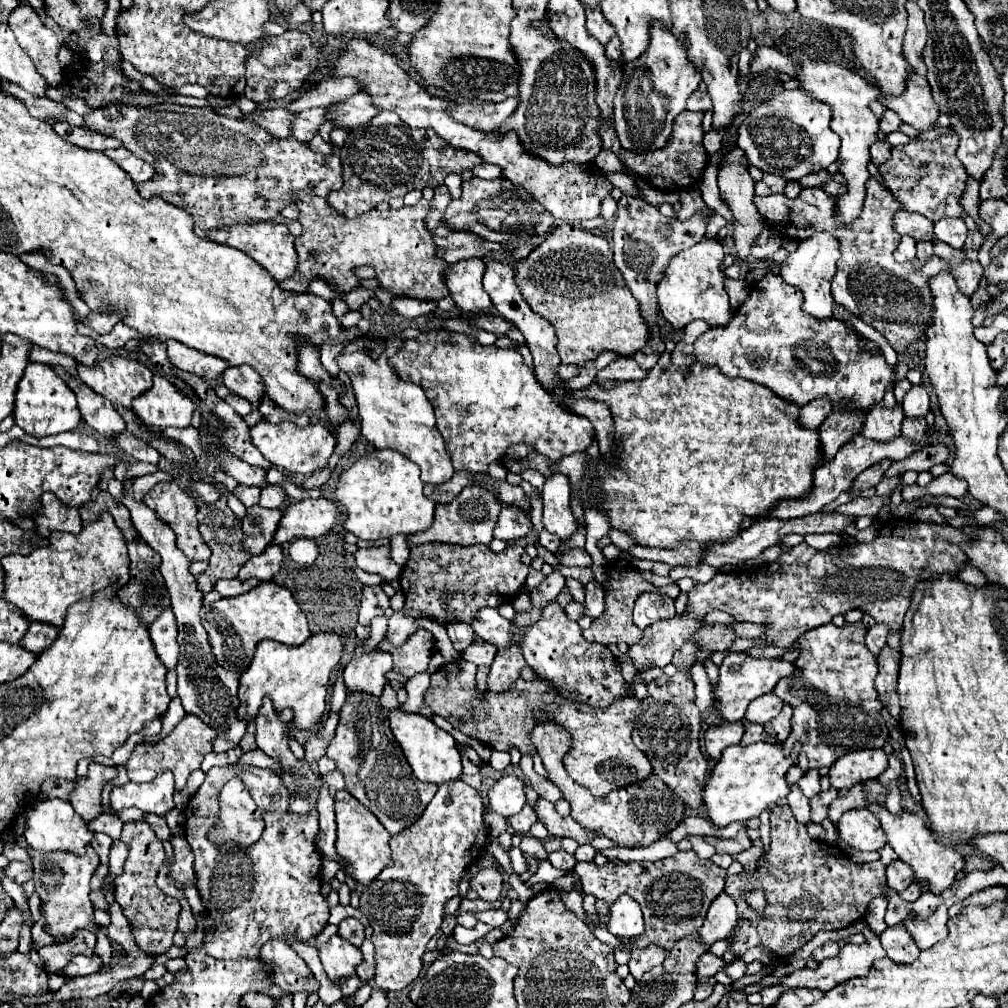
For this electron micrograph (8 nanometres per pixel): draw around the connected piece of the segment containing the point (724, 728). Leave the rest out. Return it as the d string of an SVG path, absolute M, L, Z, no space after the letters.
M719 722L711 728L707 728L705 732L705 750L711 758L719 760L721 752L727 748L727 746L733 746L733 744L739 744L741 738L745 734L745 726L743 722Z

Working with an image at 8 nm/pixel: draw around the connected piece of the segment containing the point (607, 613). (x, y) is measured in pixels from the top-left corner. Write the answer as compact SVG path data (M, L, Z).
M611 560L605 564L605 610L601 616L597 616L591 626L587 630L583 630L583 636L587 642L599 642L599 644L619 644L619 642L627 642L627 644L637 644L643 636L643 631L639 629L631 618L633 612L633 602L641 592L661 592L661 594L669 594L673 596L673 588L671 586L653 586L651 582L645 580L643 572L639 572L637 568L631 566L631 562L623 562L623 560Z

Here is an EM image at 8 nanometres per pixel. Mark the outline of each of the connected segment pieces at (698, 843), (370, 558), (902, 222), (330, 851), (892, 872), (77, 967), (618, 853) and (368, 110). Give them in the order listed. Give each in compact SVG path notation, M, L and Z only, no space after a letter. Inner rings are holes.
M687 836L687 840L691 840L693 850L695 850L701 858L709 858L709 856L713 856L713 854L715 854L713 846L709 846L701 836Z
M379 546L379 548L361 548L355 552L357 566L381 574L385 580L397 580L399 570L397 564L391 564L391 546Z
M897 210L895 216L893 216L893 228L899 230L899 234L909 234L913 236L915 240L921 240L921 238L929 238L933 240L933 222L927 220L925 216L919 216L919 214L913 214L913 212L907 212L907 210Z
M323 786L319 790L317 810L319 810L317 848L323 854L323 858L331 858L331 860L340 862L340 856L337 854L337 850L335 850L335 812L333 812L333 798L331 798L327 786Z
M895 860L895 862L891 862L891 864L887 866L887 884L889 884L889 888L901 892L901 890L905 890L913 880L915 880L915 878L913 878L913 870L911 870L911 866L907 866L903 860Z
M93 954L93 956L75 956L63 970L63 976L67 978L75 978L75 976L87 976L93 972L99 972L103 966L101 956Z
M667 838L657 840L647 848L621 848L621 846L617 846L611 850L605 850L609 860L659 860L659 858L671 856L675 852L677 852L677 844Z
M359 92L347 102L329 106L327 114L331 114L331 122L335 122L339 128L357 128L371 122L371 118L379 114L379 108L375 108L371 94Z

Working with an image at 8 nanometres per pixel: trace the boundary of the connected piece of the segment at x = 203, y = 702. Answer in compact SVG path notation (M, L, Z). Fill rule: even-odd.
M127 478L123 482L123 498L121 502L127 506L131 512L131 520L135 530L139 532L139 538L145 540L153 550L159 552L161 556L161 576L167 584L167 590L171 594L171 606L177 618L179 626L179 664L177 664L177 694L181 696L183 708L187 714L199 716L203 722L213 726L217 730L217 738L213 740L213 750L215 752L225 752L233 746L239 744L239 740L245 734L247 720L239 718L237 708L239 708L239 698L237 698L237 686L239 686L239 672L237 670L227 670L217 664L213 652L211 652L211 642L209 634L205 632L201 624L201 600L203 592L197 588L197 578L189 572L189 560L187 556L177 548L175 544L175 532L157 518L155 512L147 508L143 500L135 500L133 496L133 478Z

